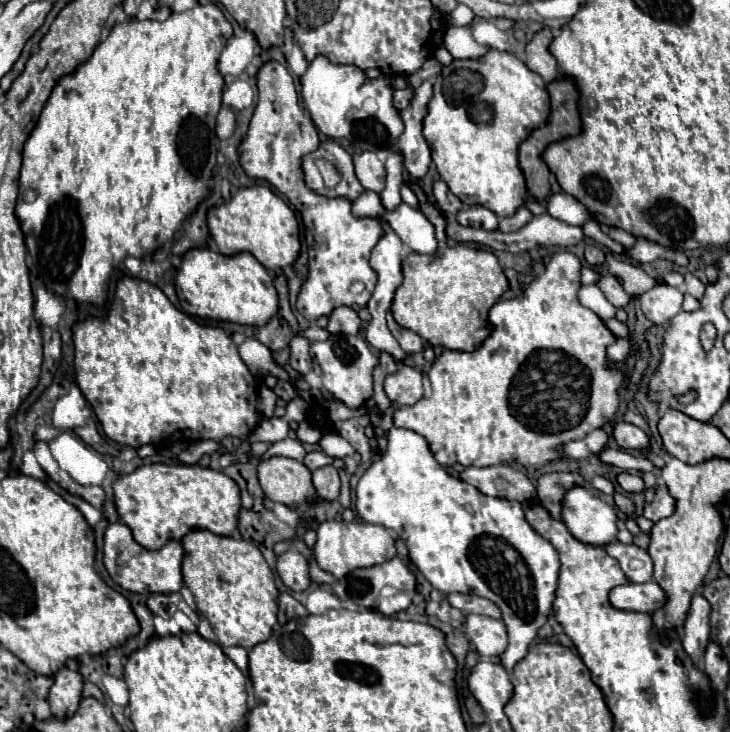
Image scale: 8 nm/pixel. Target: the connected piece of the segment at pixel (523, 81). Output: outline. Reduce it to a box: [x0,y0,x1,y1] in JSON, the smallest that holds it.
[424,49,550,217]

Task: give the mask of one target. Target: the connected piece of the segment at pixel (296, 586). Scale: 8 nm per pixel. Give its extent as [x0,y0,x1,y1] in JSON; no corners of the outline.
[276,551,310,591]

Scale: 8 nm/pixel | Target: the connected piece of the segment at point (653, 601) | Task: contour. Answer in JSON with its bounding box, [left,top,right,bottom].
[610,581,666,613]

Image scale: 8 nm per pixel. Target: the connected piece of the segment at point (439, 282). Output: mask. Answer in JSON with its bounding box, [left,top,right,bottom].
[392,245,508,351]

